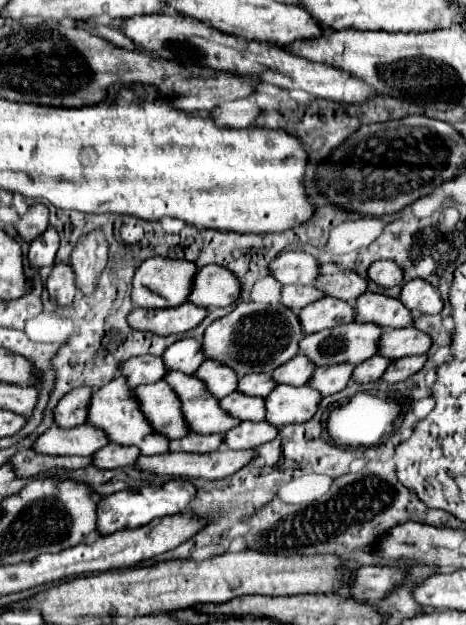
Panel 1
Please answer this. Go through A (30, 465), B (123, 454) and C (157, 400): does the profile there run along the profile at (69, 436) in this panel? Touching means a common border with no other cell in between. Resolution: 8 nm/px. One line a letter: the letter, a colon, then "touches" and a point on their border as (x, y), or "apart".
A: touches (60, 455)
B: touches (100, 449)
C: apart

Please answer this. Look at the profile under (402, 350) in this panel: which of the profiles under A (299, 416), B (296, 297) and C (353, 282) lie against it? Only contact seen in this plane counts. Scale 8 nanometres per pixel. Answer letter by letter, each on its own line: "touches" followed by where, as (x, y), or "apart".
A: apart
B: apart
C: apart

